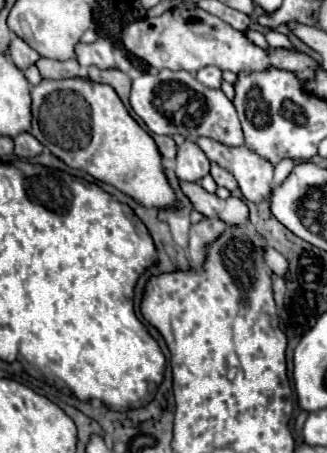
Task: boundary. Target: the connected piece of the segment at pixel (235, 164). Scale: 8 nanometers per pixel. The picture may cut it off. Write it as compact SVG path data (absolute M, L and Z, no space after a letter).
M197 138L195 144L211 162L217 162L237 178L239 188L247 200L269 200L273 188L273 166L269 162L263 162L263 158L247 150L247 146L229 148L211 138Z

